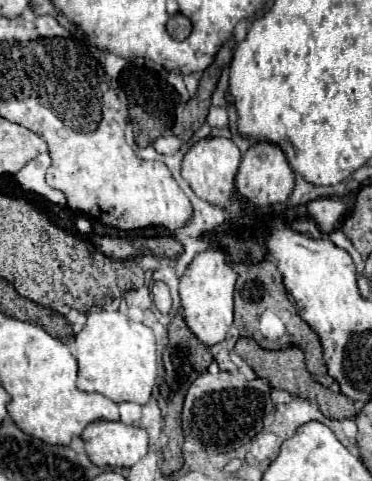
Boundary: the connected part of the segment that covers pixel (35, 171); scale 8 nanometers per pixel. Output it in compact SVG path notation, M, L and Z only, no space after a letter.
M42 153L38 155L36 159L32 159L18 175L16 175L16 181L22 185L22 189L26 191L34 191L42 197L56 203L56 205L66 205L66 199L64 199L64 193L58 191L58 189L52 189L48 187L45 181L46 169L50 167L52 159L48 153Z

